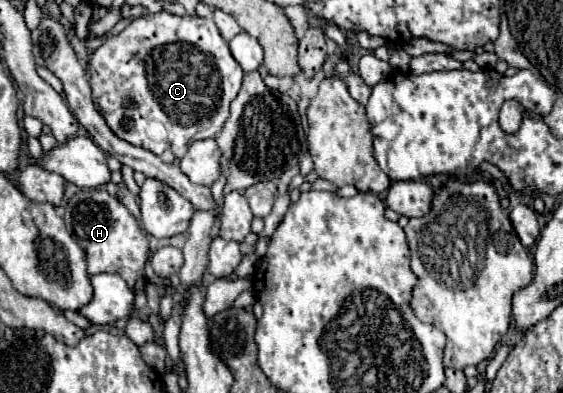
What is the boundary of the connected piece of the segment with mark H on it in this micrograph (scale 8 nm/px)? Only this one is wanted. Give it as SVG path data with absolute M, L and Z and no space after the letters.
M82 190L70 198L64 214L66 230L74 242L78 242L88 260L88 274L120 274L130 288L134 288L136 278L144 276L144 264L148 260L148 240L142 234L136 218L120 204L118 198L110 196L106 190Z

